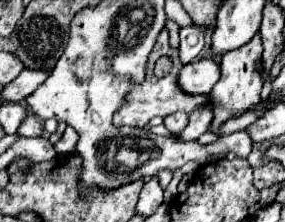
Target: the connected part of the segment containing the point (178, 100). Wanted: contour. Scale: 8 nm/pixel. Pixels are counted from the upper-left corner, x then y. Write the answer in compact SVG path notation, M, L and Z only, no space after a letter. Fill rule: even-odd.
M162 30L160 36L158 36L158 42L154 46L154 52L150 52L150 58L148 58L148 64L146 64L146 78L132 86L128 90L128 100L124 102L124 106L120 106L120 110L116 110L116 116L114 116L114 124L116 126L136 126L136 128L144 128L154 116L168 116L172 112L194 112L194 108L198 108L200 104L206 104L210 98L208 96L190 96L190 94L184 94L180 88L178 88L178 72L180 72L182 64L178 60L178 50L172 50L168 46L168 30ZM168 56L172 60L172 68L166 76L162 78L156 78L154 75L154 67L156 61L162 57Z

